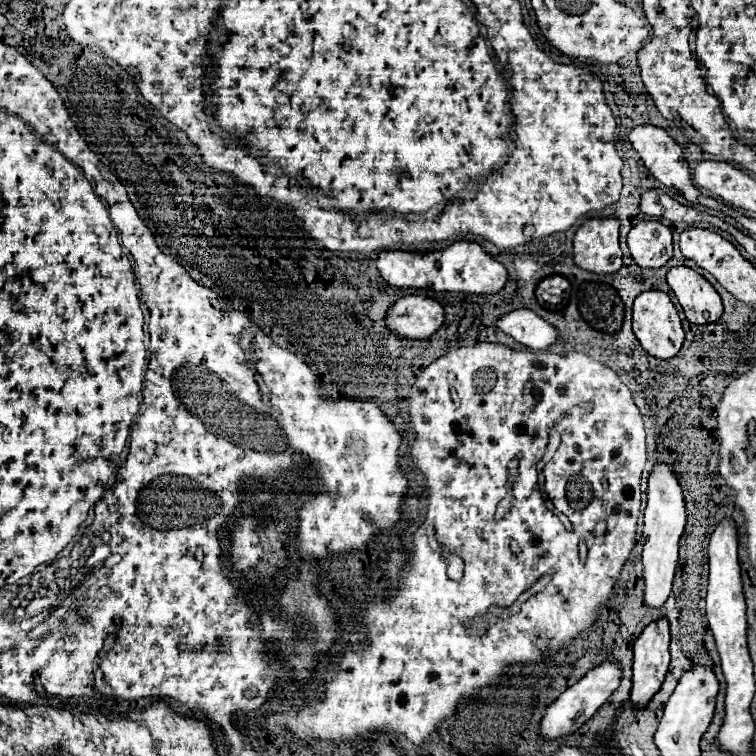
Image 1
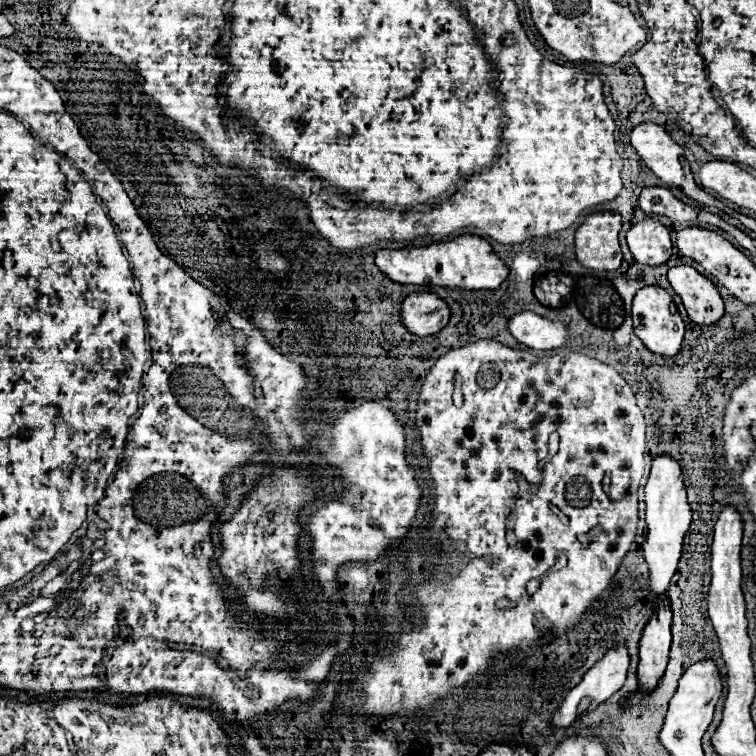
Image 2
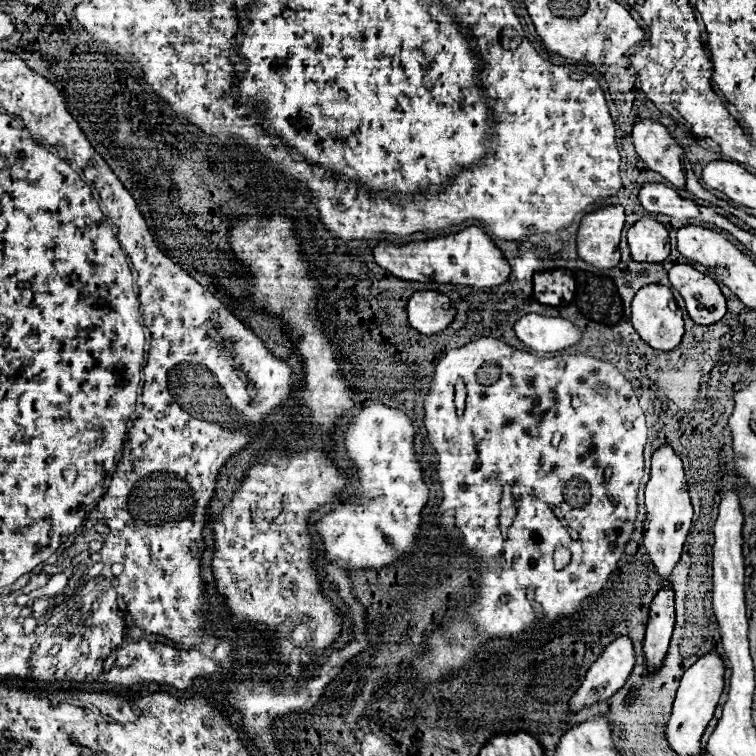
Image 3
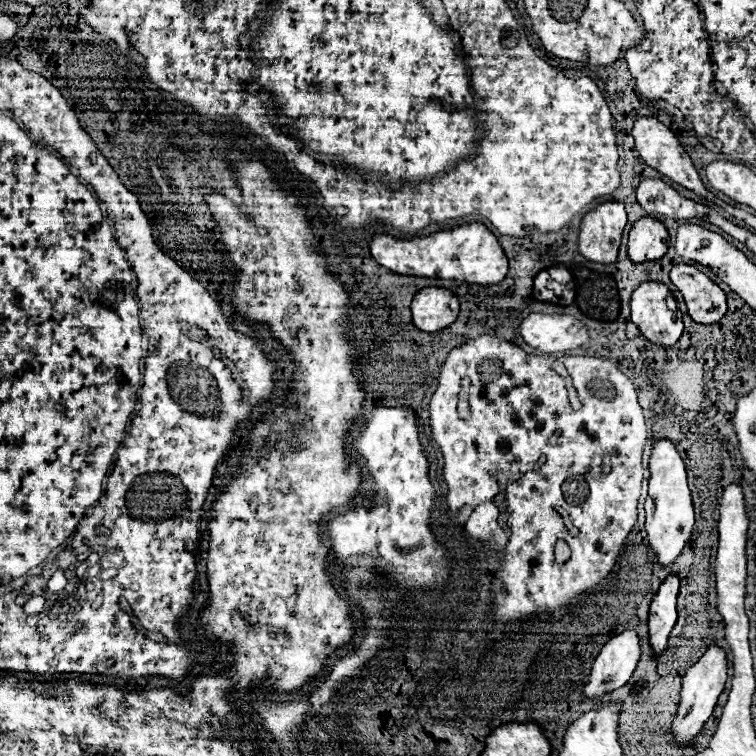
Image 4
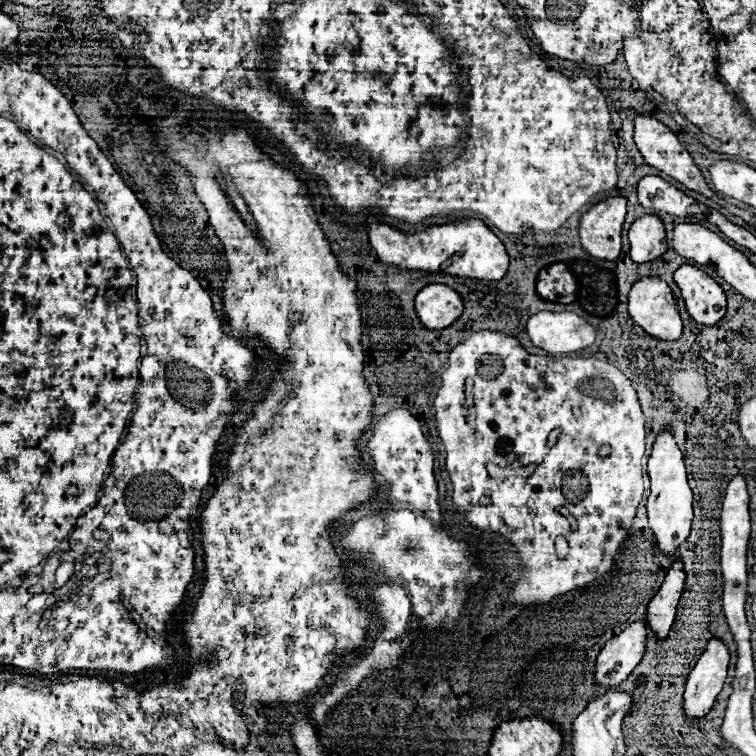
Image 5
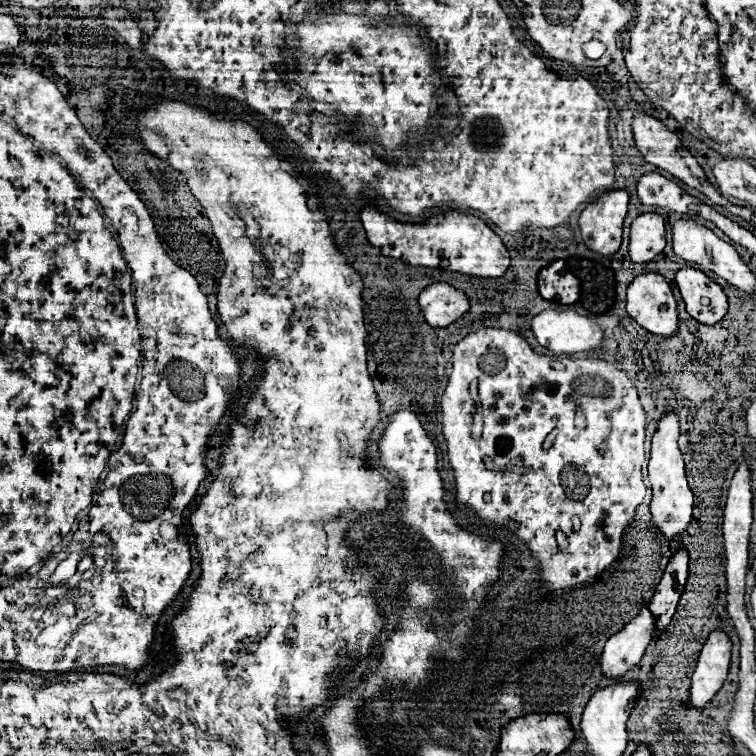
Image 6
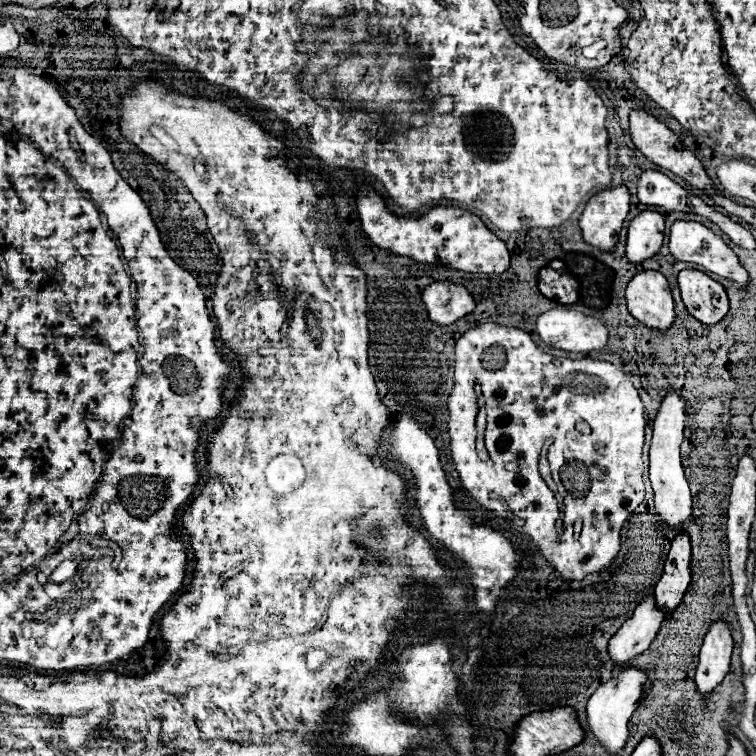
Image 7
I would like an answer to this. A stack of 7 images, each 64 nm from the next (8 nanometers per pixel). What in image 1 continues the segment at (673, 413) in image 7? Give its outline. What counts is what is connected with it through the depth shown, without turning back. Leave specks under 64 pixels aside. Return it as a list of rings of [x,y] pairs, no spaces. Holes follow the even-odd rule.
[[[656,464],[648,478],[648,502],[644,510],[644,538],[642,538],[642,572],[644,572],[644,604],[658,610],[672,592],[672,578],[678,564],[678,542],[686,526],[686,508],[678,480],[668,464]]]

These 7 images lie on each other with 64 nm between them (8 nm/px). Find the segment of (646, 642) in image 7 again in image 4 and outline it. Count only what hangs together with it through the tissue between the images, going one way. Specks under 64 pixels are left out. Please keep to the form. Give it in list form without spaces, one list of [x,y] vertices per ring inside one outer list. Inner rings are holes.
[[[626,630],[608,640],[594,660],[592,674],[588,678],[588,684],[584,686],[584,698],[602,698],[622,688],[630,680],[638,658],[640,644],[634,630]]]

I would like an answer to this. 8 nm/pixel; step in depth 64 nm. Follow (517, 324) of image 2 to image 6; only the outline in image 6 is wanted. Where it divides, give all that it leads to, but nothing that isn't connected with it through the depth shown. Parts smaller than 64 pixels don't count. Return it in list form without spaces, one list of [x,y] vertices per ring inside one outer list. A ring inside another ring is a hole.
[[[544,310],[532,318],[530,326],[540,346],[560,354],[584,352],[602,342],[602,328],[574,310]]]

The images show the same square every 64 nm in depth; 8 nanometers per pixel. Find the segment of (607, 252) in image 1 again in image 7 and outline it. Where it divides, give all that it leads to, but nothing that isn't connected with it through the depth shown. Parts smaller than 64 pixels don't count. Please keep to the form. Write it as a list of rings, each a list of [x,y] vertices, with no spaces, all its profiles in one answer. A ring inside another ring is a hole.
[[[626,186],[602,190],[592,196],[580,216],[584,242],[600,248],[602,252],[610,252],[618,244],[628,210],[630,194]]]

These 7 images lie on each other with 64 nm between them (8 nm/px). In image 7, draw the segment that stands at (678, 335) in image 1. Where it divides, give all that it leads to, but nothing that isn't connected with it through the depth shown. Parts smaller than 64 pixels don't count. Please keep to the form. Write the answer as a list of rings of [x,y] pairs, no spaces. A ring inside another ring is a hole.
[[[656,270],[636,274],[626,286],[628,312],[648,328],[666,332],[674,324],[674,300],[668,280]]]

